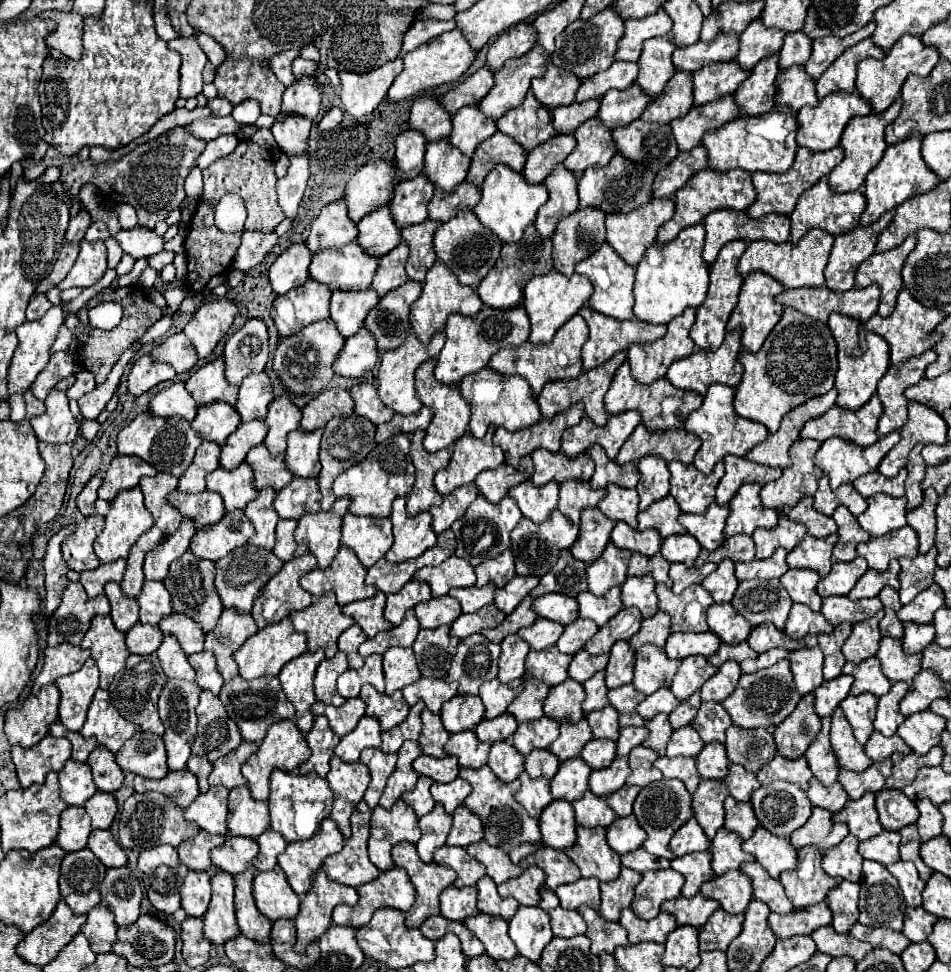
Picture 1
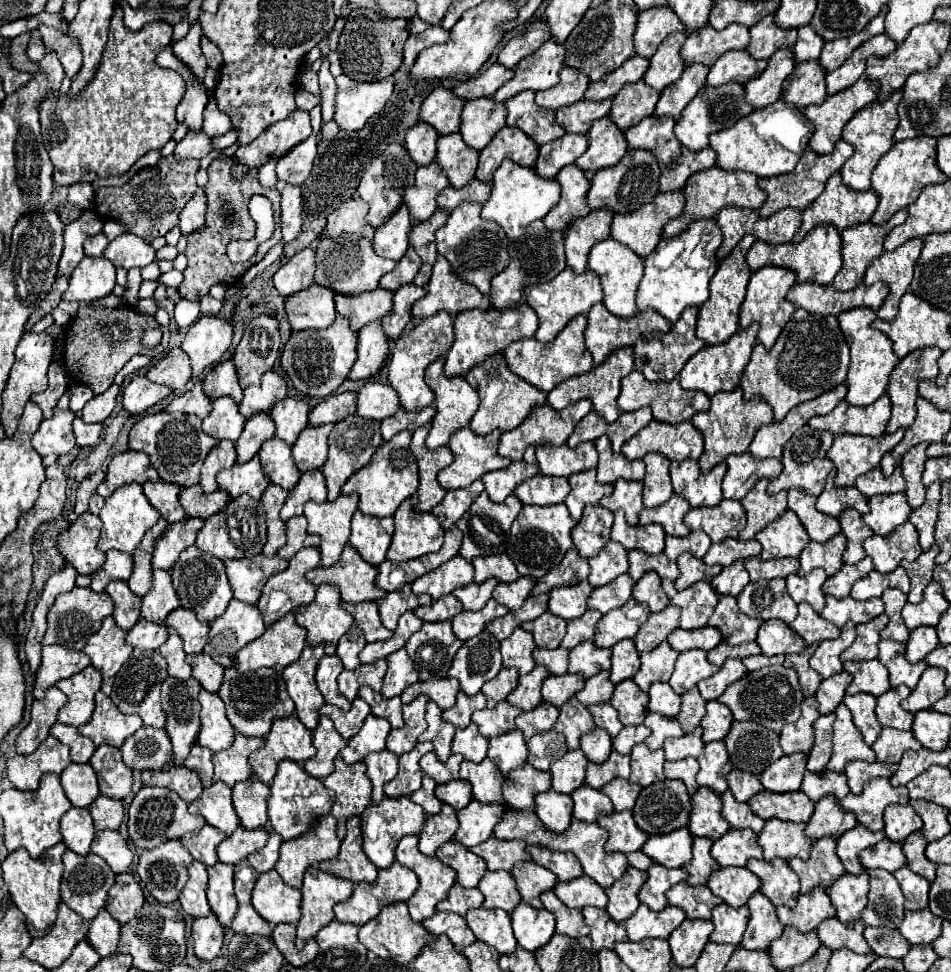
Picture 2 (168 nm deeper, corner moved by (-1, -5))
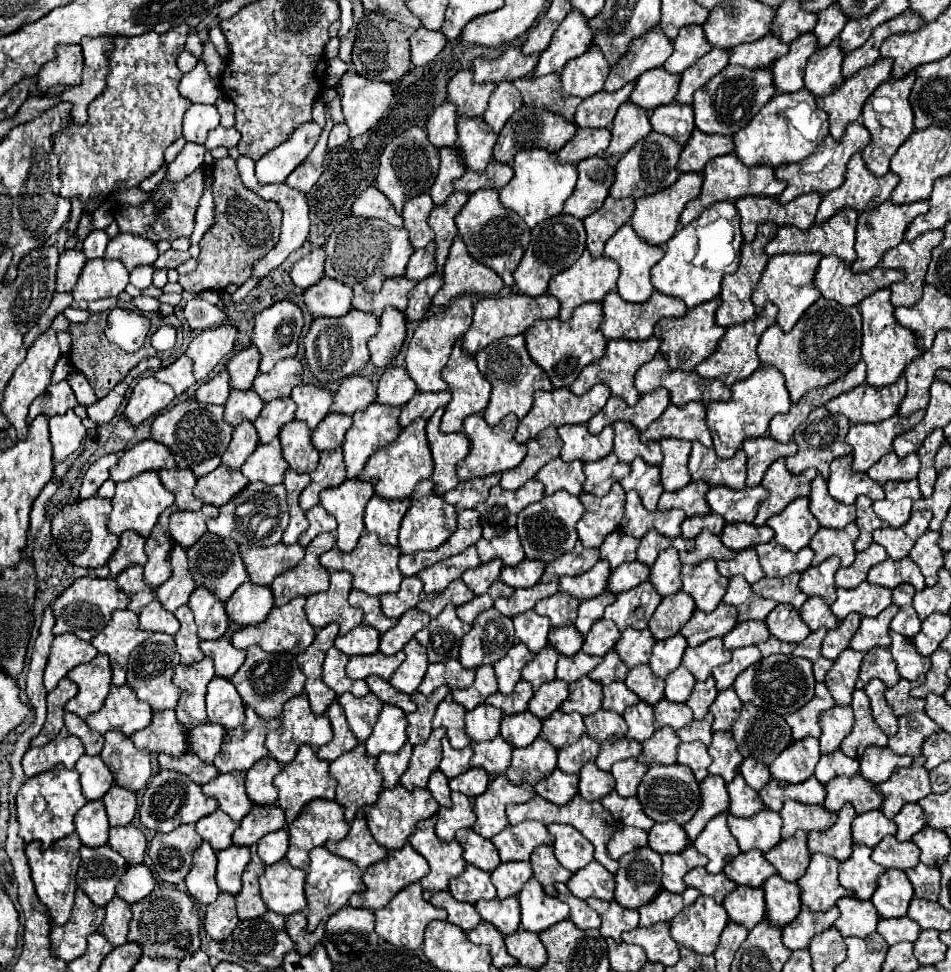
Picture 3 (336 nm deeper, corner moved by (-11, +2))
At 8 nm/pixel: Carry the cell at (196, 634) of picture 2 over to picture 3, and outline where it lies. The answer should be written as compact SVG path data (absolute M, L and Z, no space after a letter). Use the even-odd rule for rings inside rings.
M197 588L191 594L187 606L195 616L197 634L201 640L217 640L229 628L229 618L225 616L223 602L217 600L207 588Z

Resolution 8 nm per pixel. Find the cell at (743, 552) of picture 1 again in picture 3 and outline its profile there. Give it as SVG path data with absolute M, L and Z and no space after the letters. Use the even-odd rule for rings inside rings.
M727 524L721 534L721 542L739 552L761 542L769 542L773 538L773 530L769 526L753 526L753 524Z

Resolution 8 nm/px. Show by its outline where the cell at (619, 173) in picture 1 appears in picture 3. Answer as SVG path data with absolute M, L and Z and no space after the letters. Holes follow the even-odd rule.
M651 132L647 138L639 140L615 166L615 182L609 188L609 196L613 198L643 198L651 196L663 188L669 188L677 178L677 160L681 154L681 146L665 134Z

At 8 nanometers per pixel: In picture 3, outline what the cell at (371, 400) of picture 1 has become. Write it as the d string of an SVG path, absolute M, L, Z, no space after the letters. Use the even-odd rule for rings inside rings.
M387 368L377 386L377 402L387 406L405 406L417 392L415 382L405 368Z

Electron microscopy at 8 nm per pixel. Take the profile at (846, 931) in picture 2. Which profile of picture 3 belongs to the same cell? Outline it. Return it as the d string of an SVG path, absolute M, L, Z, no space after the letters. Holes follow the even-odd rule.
M841 898L841 900L837 900L837 908L839 908L841 916L837 918L835 928L841 932L841 936L865 938L871 932L875 932L879 914L869 900L861 902L855 898Z

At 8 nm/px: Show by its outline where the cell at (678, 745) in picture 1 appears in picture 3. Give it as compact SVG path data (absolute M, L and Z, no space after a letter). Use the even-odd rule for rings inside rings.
M707 714L703 720L693 720L691 724L683 726L677 730L677 736L681 738L681 742L703 742L705 746L711 744L711 724L713 724L713 716Z

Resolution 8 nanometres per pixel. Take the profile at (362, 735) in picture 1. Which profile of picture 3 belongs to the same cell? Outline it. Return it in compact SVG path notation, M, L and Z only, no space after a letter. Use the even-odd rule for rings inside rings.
M385 704L377 716L371 736L365 742L367 754L379 756L381 752L397 752L407 740L405 728L407 728L405 712L397 706Z

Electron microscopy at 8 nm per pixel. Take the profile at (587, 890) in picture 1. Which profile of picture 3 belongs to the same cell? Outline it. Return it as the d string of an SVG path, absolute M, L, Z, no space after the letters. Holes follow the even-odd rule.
M591 862L571 876L567 888L571 890L573 896L581 900L587 900L591 896L599 900L613 900L615 880L613 874L605 870L599 862Z

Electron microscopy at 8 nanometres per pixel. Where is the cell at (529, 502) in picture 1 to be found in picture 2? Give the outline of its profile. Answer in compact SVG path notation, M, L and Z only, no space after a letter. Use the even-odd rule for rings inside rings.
M537 473L535 477L523 481L515 495L523 501L523 505L551 505L563 503L569 495L569 481L567 477L549 477Z

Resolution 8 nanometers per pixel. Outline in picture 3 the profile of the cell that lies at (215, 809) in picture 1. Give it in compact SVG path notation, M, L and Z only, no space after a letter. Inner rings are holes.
M229 772L219 774L217 778L213 778L203 786L203 794L215 798L219 802L219 808L235 822L239 822L253 808L251 800L247 798L243 780L245 780L243 772Z

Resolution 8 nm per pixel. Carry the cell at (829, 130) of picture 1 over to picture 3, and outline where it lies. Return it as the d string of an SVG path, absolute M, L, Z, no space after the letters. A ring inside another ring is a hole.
M877 60L873 66L861 68L857 74L847 78L841 88L829 96L817 98L817 106L829 116L829 130L835 140L841 140L847 124L855 122L861 116L865 100L871 92L889 80L893 60Z

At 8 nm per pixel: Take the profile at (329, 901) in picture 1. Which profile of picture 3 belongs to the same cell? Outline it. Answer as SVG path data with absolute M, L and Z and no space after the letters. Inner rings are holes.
M325 846L315 848L311 852L311 864L309 864L309 872L307 872L307 880L305 880L305 896L307 896L307 920L309 920L309 932L313 932L317 928L319 922L327 920L329 916L333 916L339 908L343 908L349 900L351 894L361 892L363 886L363 870L359 870L351 860L339 858L335 854L331 854Z

